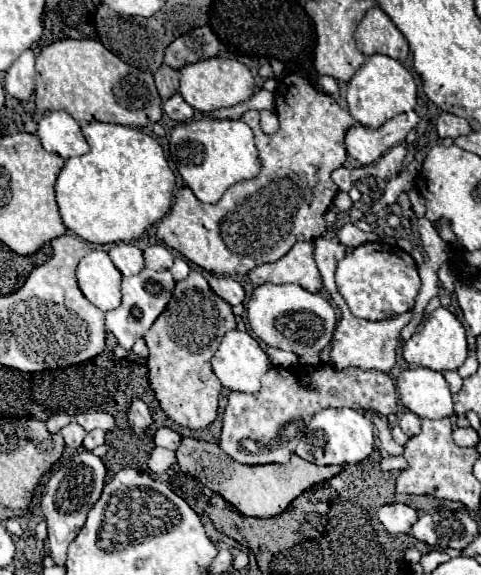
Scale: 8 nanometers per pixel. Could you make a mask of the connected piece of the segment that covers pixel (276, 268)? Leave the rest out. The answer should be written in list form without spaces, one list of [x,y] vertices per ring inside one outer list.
[[[299,241],[279,261],[257,265],[249,273],[249,279],[253,285],[293,283],[311,293],[319,293],[323,289],[319,269],[313,261],[313,243],[309,243],[309,241]]]

